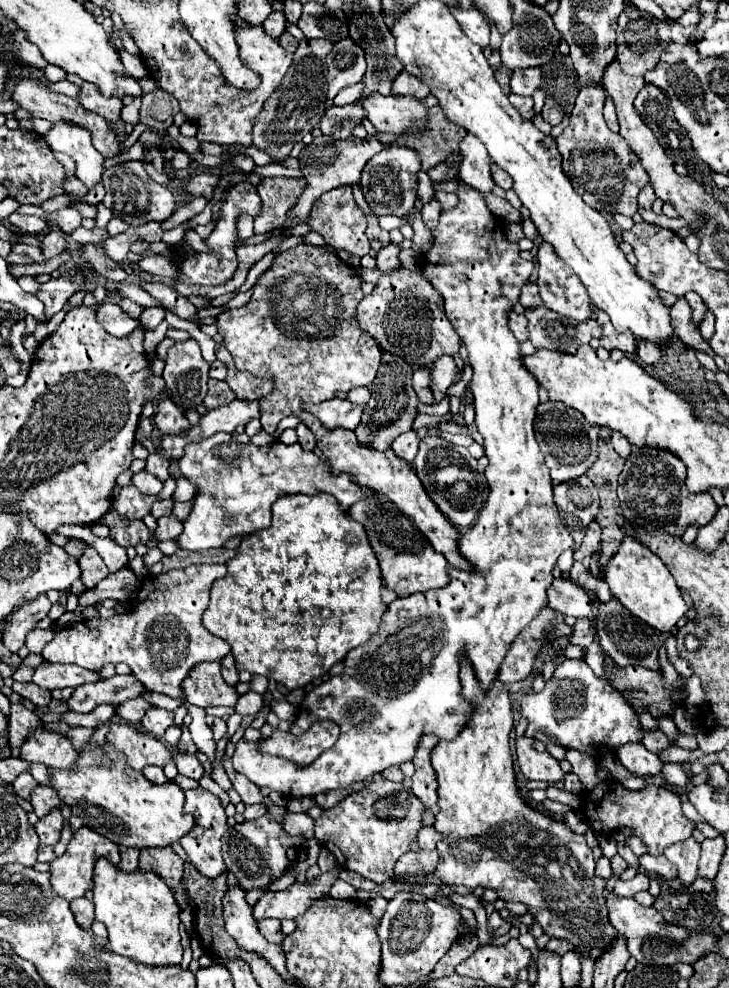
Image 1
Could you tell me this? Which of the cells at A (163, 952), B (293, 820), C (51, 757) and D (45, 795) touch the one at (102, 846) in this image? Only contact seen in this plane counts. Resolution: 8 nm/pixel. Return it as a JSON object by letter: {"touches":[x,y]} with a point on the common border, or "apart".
{"A":{"touches":[94,867]},"B":"apart","C":"apart","D":"apart"}

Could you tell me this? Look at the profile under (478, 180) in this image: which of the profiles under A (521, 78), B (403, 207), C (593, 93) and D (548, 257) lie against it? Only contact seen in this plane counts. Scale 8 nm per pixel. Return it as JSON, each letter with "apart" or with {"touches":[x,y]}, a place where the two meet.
{"A":"apart","B":"apart","C":"apart","D":"apart"}

